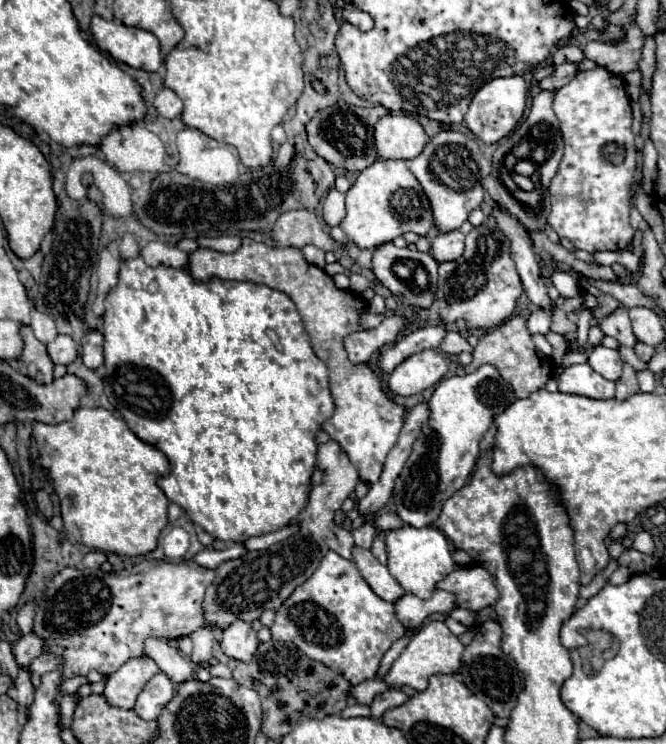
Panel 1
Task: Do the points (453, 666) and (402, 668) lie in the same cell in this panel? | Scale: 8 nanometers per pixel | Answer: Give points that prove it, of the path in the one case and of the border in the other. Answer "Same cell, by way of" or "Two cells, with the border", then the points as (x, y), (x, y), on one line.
Same cell, by way of (428, 664)

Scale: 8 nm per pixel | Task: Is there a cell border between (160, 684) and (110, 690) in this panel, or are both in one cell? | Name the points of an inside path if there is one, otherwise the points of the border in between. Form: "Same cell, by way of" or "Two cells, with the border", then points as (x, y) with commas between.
Two cells, with the border (133, 709), (137, 697), (145, 688), (145, 685), (153, 677), (155, 677), (155, 675), (161, 674), (162, 672)

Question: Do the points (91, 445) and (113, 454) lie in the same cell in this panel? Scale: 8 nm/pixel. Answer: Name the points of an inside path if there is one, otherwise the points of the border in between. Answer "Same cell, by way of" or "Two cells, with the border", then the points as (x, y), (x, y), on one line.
Same cell, by way of (102, 450)

